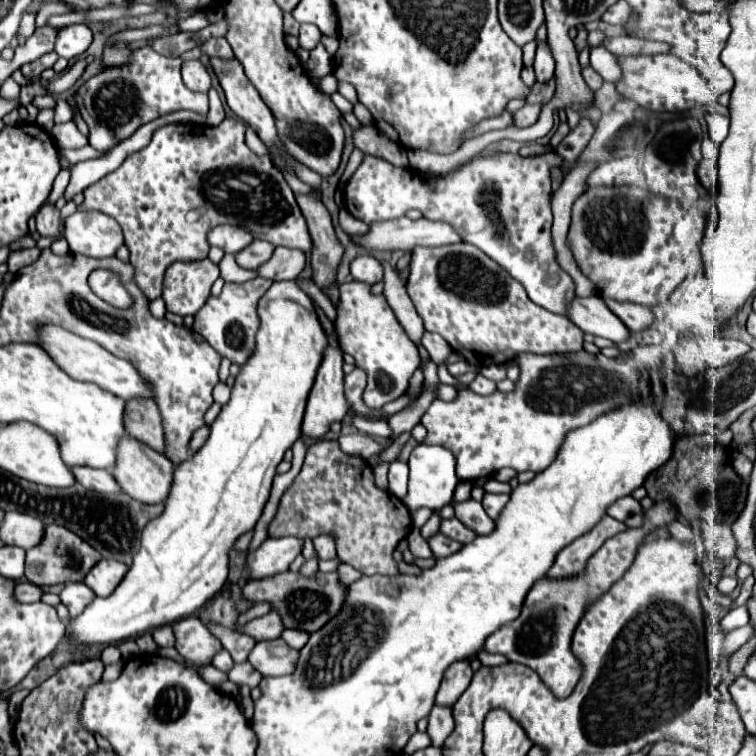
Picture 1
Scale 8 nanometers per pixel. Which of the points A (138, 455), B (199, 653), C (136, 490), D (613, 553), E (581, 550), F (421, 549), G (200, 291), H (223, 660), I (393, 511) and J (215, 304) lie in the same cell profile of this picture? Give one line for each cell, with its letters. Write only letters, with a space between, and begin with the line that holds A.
A C
B
D
E
F
G
H
I
J

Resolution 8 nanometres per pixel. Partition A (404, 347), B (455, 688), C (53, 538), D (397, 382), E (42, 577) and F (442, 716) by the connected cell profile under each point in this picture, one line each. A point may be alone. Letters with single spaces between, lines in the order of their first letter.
A D
B
C E
F

